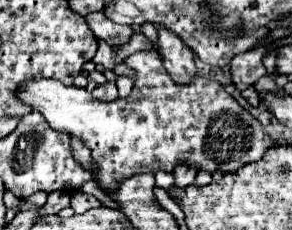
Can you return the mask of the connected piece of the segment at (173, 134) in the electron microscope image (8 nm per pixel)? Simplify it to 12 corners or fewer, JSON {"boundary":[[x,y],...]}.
{"boundary":[[135,53],[129,97],[17,89],[81,137],[105,193],[181,161],[237,171],[273,145],[219,83]]}

